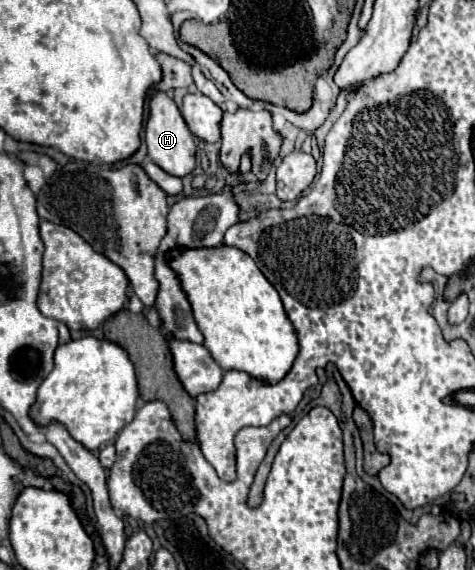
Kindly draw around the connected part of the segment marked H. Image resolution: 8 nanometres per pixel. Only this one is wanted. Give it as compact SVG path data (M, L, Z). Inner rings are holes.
M153 92L149 100L149 120L145 126L145 142L149 158L173 176L185 176L195 168L195 140L189 132L175 100L165 92Z

